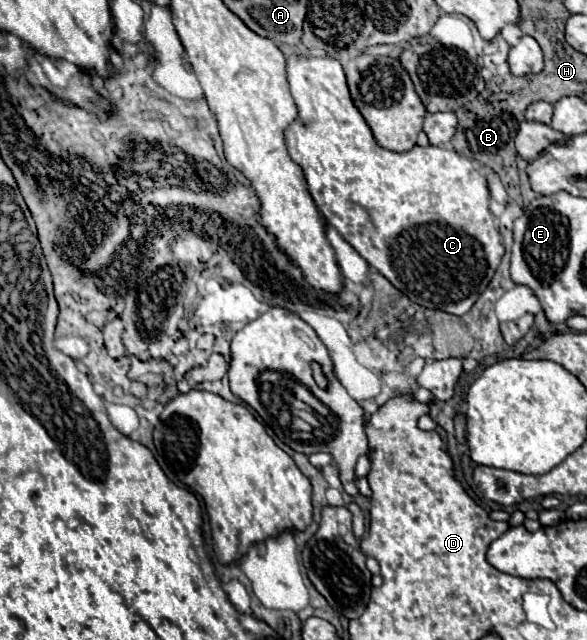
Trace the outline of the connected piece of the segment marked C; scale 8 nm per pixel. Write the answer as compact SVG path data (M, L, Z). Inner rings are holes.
M288 57L288 83L300 115L286 129L288 153L304 169L308 191L324 219L412 303L466 315L490 285L504 255L490 211L488 181L478 165L452 149L434 145L416 145L406 153L382 149L350 99L342 65L332 57Z

